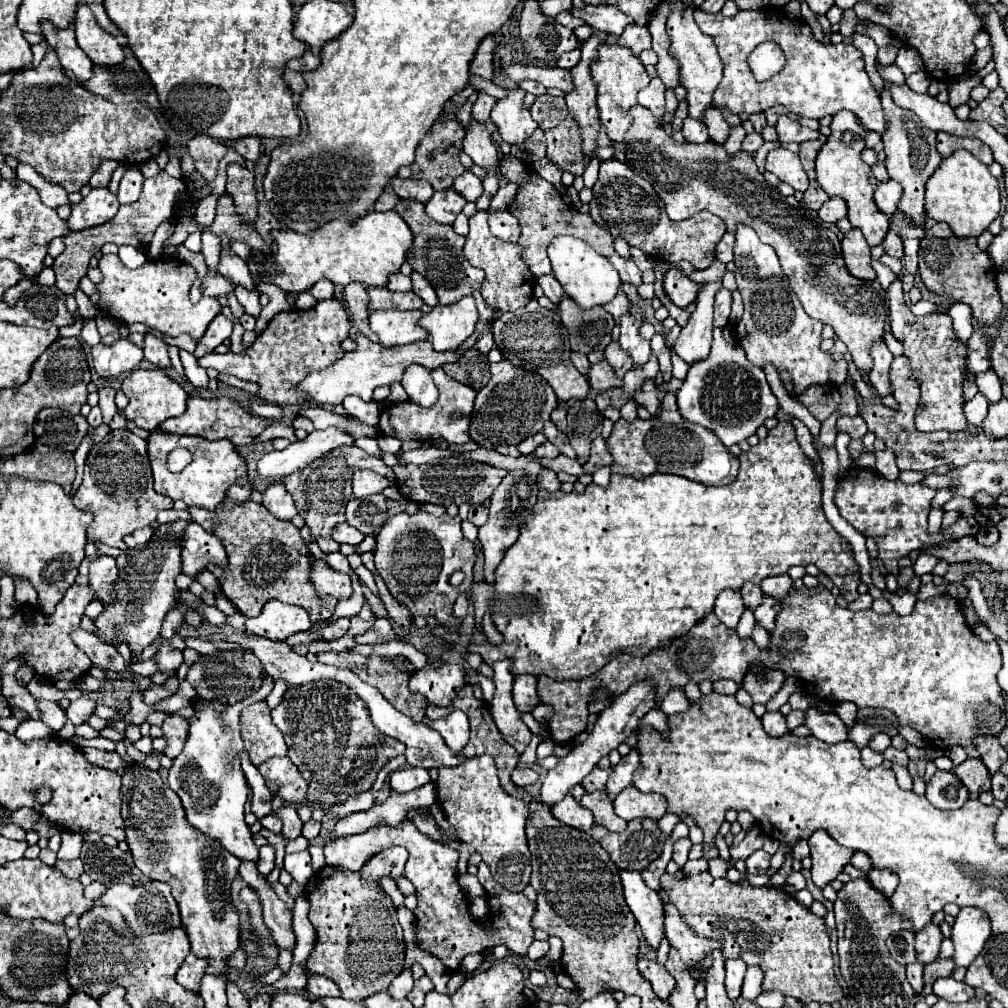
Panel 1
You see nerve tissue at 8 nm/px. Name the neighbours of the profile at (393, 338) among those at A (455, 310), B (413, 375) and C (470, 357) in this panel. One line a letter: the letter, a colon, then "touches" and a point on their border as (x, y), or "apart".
A: touches (423, 328)
B: apart
C: apart

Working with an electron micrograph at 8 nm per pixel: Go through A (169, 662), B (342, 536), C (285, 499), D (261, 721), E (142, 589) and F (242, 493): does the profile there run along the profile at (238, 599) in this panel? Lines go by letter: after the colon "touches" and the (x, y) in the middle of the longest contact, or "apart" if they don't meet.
A: apart
B: apart
C: touches (273, 514)
D: apart
E: apart
F: touches (236, 501)

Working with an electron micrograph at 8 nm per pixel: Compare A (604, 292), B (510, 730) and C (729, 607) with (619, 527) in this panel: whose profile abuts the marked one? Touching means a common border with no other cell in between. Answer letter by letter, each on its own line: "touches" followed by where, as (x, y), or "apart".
A: apart
B: touches (509, 666)
C: touches (720, 592)

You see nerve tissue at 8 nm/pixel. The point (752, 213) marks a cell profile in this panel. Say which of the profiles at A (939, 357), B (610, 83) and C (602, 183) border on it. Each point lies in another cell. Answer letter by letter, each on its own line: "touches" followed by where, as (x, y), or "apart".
A: touches (887, 301)
B: touches (628, 127)
C: touches (662, 199)

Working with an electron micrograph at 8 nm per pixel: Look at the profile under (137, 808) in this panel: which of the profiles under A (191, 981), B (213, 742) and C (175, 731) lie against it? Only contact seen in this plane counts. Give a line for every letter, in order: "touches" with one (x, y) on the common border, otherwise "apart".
A: touches (201, 958)
B: touches (198, 829)
C: apart

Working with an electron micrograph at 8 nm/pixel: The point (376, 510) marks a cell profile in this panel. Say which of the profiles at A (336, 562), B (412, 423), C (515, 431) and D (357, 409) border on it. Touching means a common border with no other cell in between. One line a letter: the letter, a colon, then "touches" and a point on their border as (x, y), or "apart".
A: apart
B: apart
C: apart
D: apart

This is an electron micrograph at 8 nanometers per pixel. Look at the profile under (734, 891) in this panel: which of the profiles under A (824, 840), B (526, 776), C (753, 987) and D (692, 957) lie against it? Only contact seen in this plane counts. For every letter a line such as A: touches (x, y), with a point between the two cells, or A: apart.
A: apart
B: apart
C: touches (762, 972)
D: touches (686, 920)

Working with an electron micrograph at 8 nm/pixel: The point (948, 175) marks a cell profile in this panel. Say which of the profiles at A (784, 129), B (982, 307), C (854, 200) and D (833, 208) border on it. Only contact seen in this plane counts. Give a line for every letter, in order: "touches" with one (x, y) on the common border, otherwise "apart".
A: apart
B: touches (952, 230)
C: apart
D: apart

